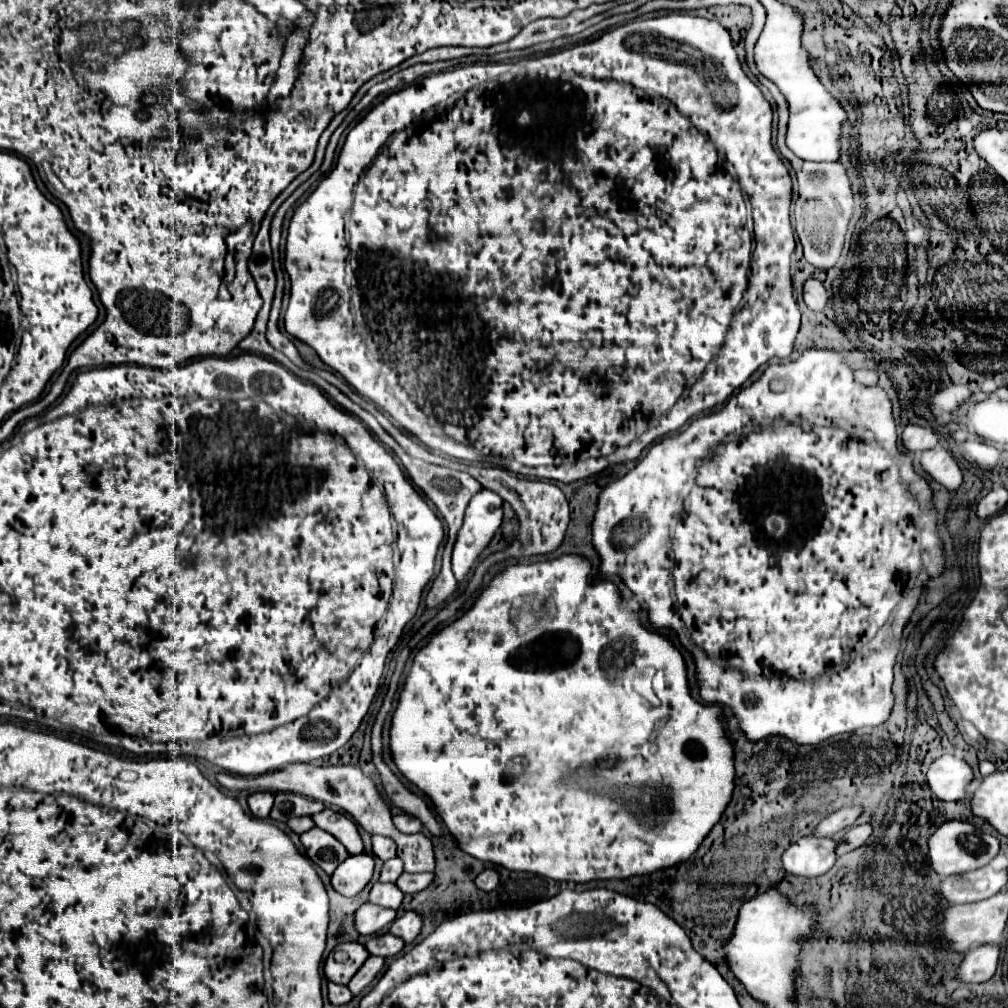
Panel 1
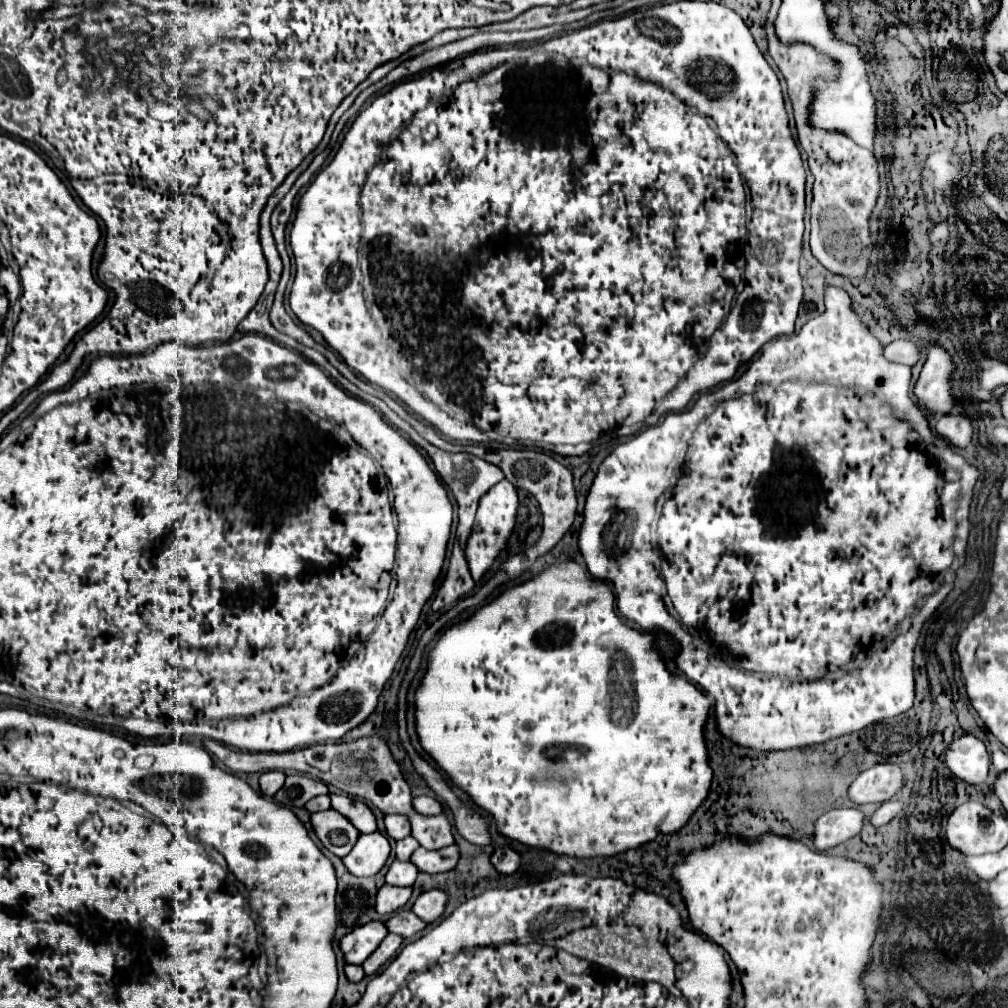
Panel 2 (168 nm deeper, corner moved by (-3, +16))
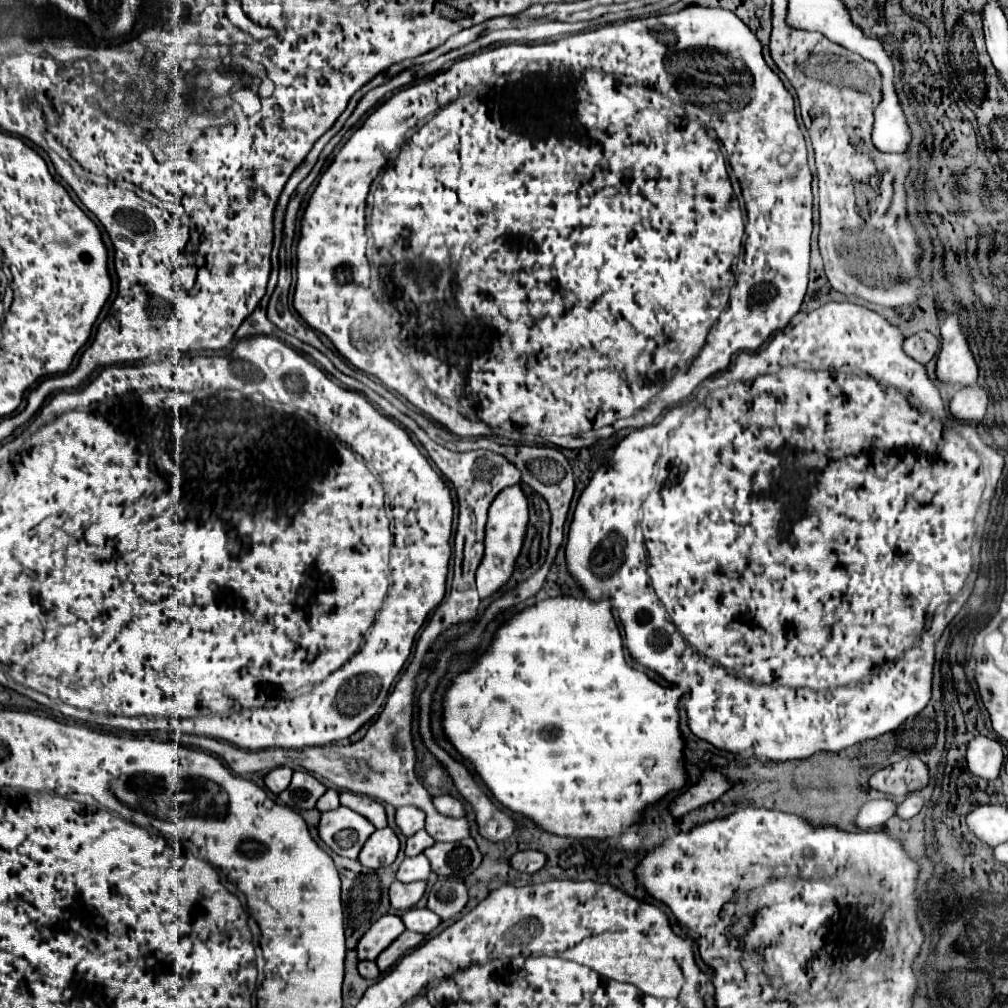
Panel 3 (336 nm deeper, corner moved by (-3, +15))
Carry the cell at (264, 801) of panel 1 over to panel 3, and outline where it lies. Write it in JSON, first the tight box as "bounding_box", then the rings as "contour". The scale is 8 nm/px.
{"bounding_box":[265,767,293,793],"contour":[[[281,767],[281,769],[273,769],[265,775],[265,785],[273,791],[273,793],[281,793],[283,789],[287,789],[287,785],[291,783],[291,775],[293,769],[291,767]]]}

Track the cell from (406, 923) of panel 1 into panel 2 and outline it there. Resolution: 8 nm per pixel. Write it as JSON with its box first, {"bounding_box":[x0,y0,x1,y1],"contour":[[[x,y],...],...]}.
{"bounding_box":[411,890,447,922],"contour":[[[429,890],[429,892],[423,892],[423,894],[415,900],[415,904],[411,906],[411,910],[413,910],[413,914],[417,914],[421,920],[433,922],[433,920],[437,920],[437,918],[443,914],[445,902],[447,902],[445,892],[441,892],[441,890]]]}

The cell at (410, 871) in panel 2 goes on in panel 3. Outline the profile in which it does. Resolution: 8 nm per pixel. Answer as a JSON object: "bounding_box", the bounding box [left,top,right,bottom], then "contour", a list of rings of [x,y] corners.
{"bounding_box":[397,855,431,883],"contour":[[[417,855],[417,857],[407,857],[399,871],[397,871],[397,879],[401,883],[411,883],[411,881],[421,881],[421,879],[429,879],[431,873],[431,865],[429,859],[425,855]]]}

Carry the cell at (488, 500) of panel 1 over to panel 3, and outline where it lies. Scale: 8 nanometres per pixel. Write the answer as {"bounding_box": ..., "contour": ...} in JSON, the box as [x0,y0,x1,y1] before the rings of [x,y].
{"bounding_box":[477,485,529,599],"contour":[[[513,485],[509,489],[503,489],[493,505],[489,507],[489,521],[487,521],[487,531],[485,531],[485,555],[481,565],[477,567],[477,589],[479,597],[487,599],[493,593],[497,593],[513,575],[515,561],[519,557],[525,533],[527,533],[527,523],[529,523],[529,503],[525,493],[521,491],[519,485]]]}

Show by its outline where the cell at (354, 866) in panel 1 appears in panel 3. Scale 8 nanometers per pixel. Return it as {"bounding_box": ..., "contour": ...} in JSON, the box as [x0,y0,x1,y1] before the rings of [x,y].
{"bounding_box":[359,827,399,869],"contour":[[[391,827],[385,829],[377,829],[377,833],[373,833],[363,851],[359,853],[359,861],[361,865],[369,867],[369,869],[379,869],[381,865],[391,865],[397,859],[399,853],[399,837],[395,835],[395,831]]]}

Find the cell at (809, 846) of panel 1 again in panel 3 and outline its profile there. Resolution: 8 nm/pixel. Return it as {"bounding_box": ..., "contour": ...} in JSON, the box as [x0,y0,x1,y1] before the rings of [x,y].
{"bounding_box":[855,797,899,829],"contour":[[[889,797],[869,801],[861,807],[859,815],[855,817],[855,825],[857,825],[857,829],[881,827],[887,819],[891,819],[897,813],[897,807],[899,807],[899,803]]]}

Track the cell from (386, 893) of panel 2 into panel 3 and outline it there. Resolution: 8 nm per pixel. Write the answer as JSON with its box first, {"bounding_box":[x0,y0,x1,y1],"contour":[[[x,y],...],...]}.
{"bounding_box":[389,881,427,911],"contour":[[[395,881],[389,889],[391,905],[399,911],[407,911],[407,909],[415,907],[419,903],[419,899],[423,897],[425,887],[427,887],[427,881],[415,881],[415,883]]]}

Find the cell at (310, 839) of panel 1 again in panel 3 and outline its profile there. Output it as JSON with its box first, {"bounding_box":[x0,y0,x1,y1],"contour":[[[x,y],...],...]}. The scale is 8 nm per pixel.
{"bounding_box":[319,807,375,859],"contour":[[[349,807],[325,811],[319,823],[319,837],[341,857],[357,859],[365,841],[375,833],[375,827],[363,815]]]}

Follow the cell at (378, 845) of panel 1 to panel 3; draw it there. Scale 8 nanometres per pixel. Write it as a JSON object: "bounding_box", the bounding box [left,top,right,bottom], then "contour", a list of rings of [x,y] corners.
{"bounding_box":[395,807,425,837],"contour":[[[399,807],[395,813],[395,821],[405,837],[415,835],[425,827],[425,813],[417,807]]]}

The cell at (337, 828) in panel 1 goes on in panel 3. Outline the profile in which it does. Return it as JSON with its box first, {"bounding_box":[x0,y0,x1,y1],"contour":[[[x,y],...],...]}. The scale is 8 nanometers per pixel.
{"bounding_box":[341,791,387,829],"contour":[[[341,791],[341,805],[349,807],[349,809],[353,809],[353,811],[357,811],[357,813],[361,813],[361,815],[367,817],[377,829],[387,827],[387,813],[385,813],[385,807],[383,807],[379,801],[375,801],[375,799]]]}

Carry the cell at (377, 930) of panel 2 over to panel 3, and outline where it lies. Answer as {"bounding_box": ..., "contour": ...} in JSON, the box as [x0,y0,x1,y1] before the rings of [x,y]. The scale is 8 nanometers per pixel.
{"bounding_box":[357,915,405,959],"contour":[[[385,915],[381,917],[375,925],[371,925],[371,929],[361,937],[359,945],[357,945],[357,953],[359,959],[377,959],[379,953],[393,943],[401,933],[405,931],[405,925],[401,921],[399,915]]]}

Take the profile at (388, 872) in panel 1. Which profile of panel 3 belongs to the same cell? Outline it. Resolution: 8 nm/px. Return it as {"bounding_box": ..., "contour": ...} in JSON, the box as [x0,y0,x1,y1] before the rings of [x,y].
{"bounding_box":[405,831,435,857],"contour":[[[417,831],[413,837],[407,839],[407,847],[405,847],[405,855],[407,857],[415,857],[419,853],[423,853],[427,847],[435,845],[433,837],[429,837],[427,831]]]}

